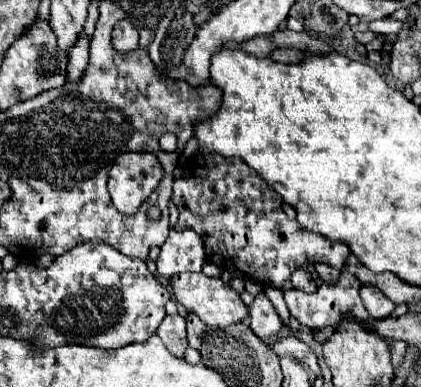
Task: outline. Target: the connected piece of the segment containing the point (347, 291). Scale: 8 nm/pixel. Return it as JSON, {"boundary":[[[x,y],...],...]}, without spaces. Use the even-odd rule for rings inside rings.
{"boundary":[[[341,271],[341,277],[335,283],[323,283],[317,289],[317,293],[313,293],[313,295],[305,295],[303,291],[297,291],[297,289],[287,289],[287,291],[283,291],[283,297],[285,297],[285,303],[289,307],[289,313],[301,325],[305,325],[309,329],[323,329],[329,325],[337,325],[341,315],[345,315],[345,313],[351,313],[363,321],[369,317],[369,315],[365,315],[365,307],[361,303],[359,289],[361,289],[361,281],[353,273]]]}

